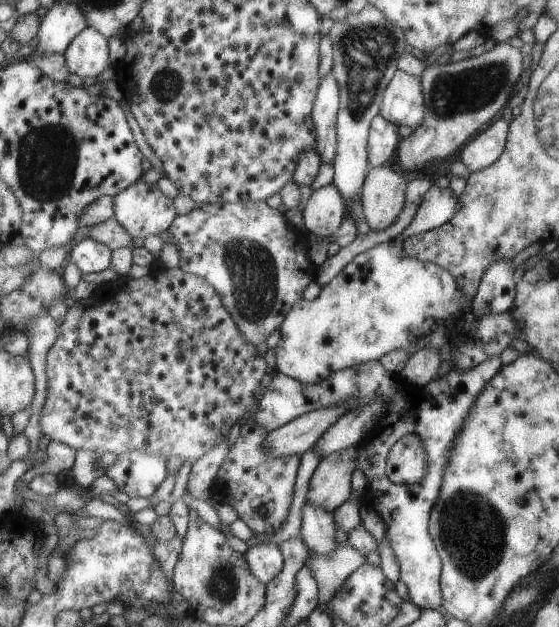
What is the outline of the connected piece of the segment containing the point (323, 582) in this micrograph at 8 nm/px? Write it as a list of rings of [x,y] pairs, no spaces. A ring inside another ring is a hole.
[[[347,543],[341,544],[328,555],[310,555],[307,565],[318,583],[318,603],[327,605],[348,577],[366,563],[366,555]]]

